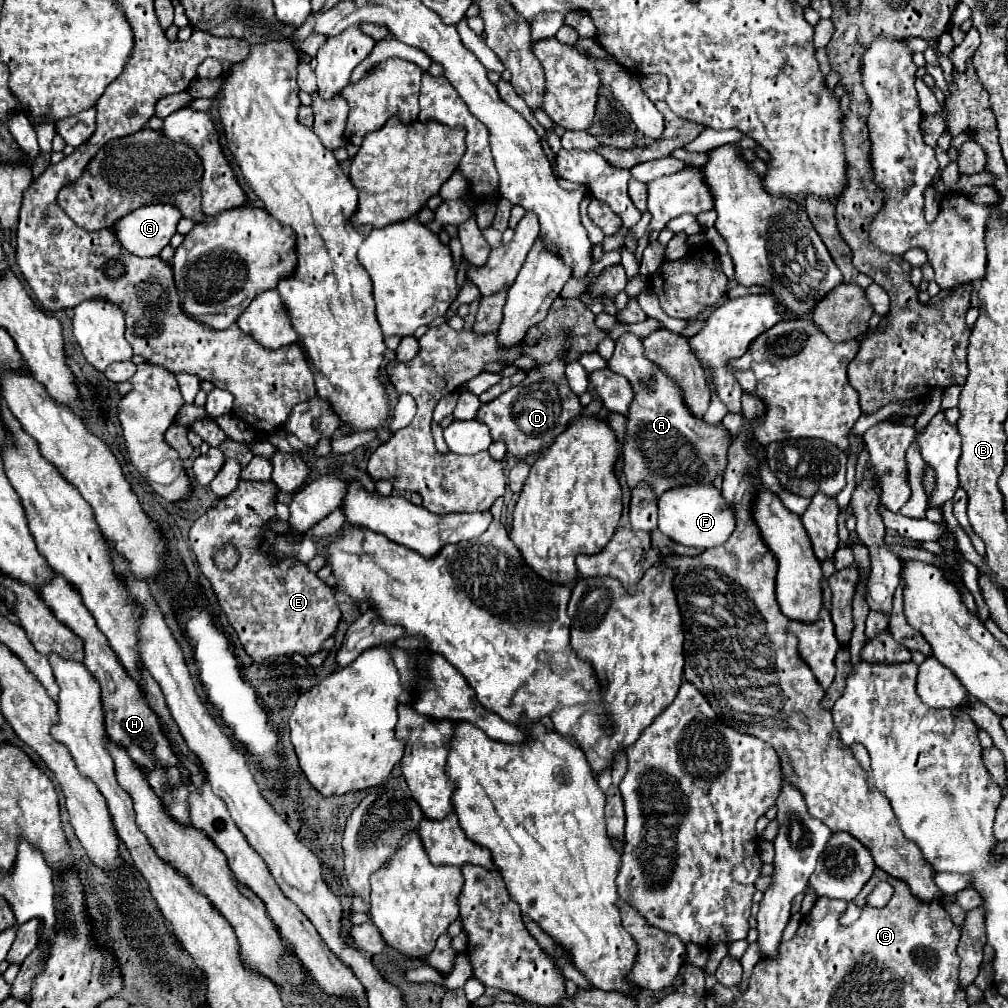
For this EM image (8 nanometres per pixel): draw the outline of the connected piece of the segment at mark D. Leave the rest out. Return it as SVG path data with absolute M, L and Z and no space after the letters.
M566 356L558 358L560 360L552 360L550 364L536 366L526 374L526 378L518 386L512 386L508 392L500 394L490 404L482 404L478 410L476 418L490 428L492 440L504 440L508 452L518 458L526 458L528 454L540 452L566 430L572 418L582 412L578 396L570 390L564 374Z

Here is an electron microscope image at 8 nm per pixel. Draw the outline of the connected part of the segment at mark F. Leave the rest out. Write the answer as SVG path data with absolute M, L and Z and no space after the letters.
M712 484L672 488L658 500L658 530L678 544L694 548L714 548L724 544L736 526L736 506L730 506Z

